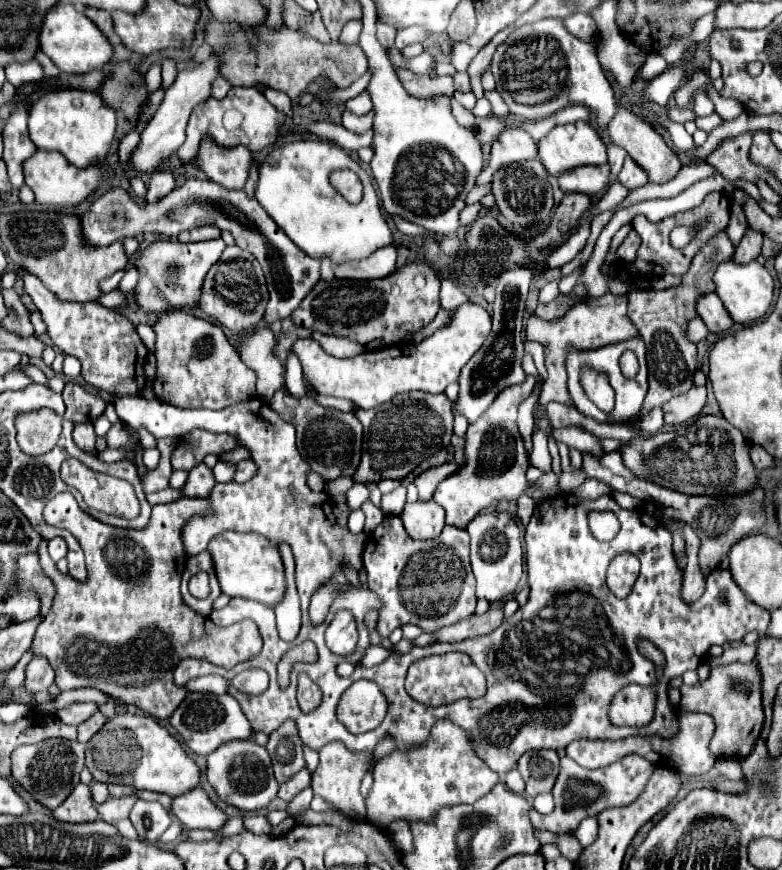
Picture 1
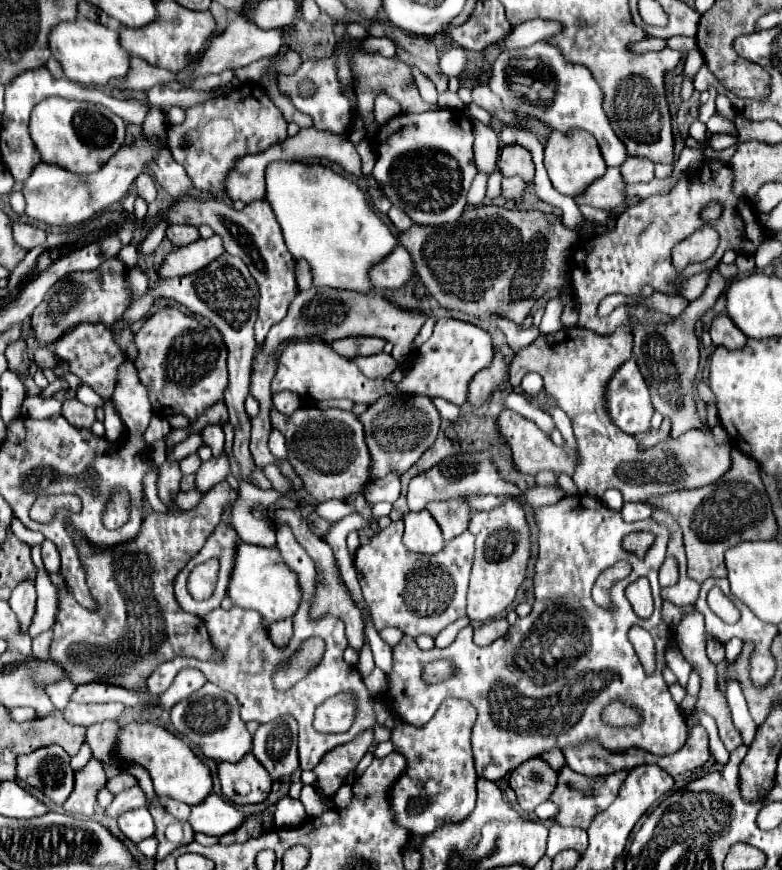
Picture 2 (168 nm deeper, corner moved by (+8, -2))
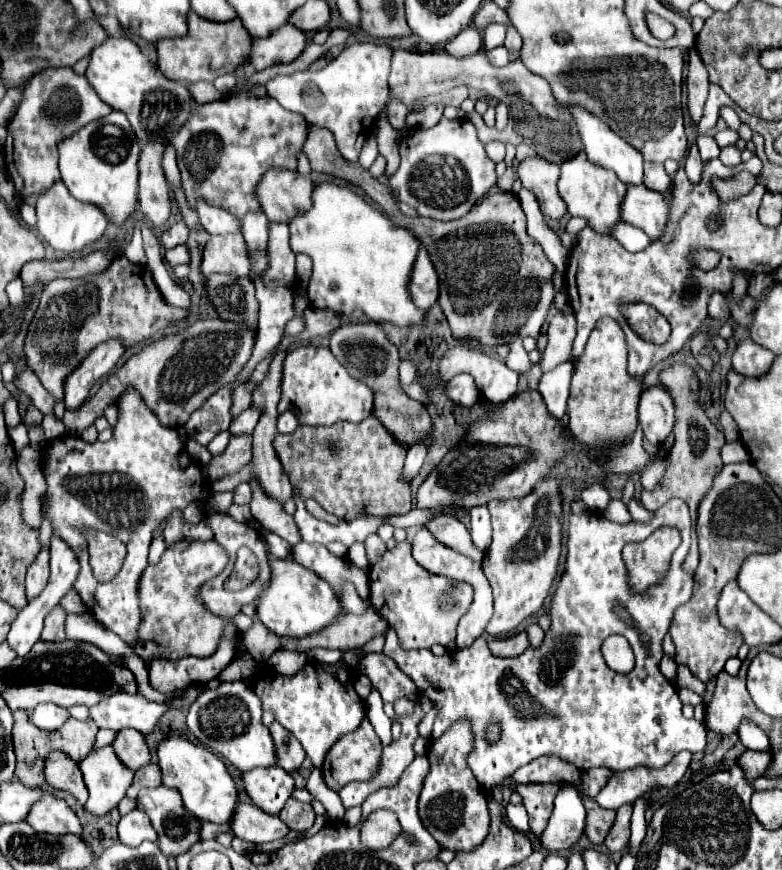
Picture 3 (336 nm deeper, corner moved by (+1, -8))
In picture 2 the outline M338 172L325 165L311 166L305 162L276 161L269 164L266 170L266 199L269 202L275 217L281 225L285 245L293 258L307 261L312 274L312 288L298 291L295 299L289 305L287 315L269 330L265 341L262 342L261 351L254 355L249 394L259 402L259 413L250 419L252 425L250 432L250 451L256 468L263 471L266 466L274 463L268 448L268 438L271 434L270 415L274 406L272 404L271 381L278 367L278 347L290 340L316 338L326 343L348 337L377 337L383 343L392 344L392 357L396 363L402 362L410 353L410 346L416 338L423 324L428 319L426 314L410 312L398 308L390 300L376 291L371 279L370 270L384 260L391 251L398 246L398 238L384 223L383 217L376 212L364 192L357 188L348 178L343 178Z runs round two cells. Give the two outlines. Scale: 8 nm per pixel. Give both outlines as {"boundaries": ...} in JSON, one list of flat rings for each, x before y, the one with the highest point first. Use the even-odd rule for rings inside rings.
{"boundaries":[[[276,161,266,170,266,199,281,225,293,258,307,261,312,287,370,293,376,291,370,270,398,246,398,238,384,223,364,192,348,178,325,165]],[[309,288,298,291,295,299,289,305,287,315,269,330,261,351,254,355,249,394,259,402,259,413,250,419,250,451,256,468,263,471,266,466,274,463,268,448,268,438,271,434,270,415,272,404,271,381,278,367,278,347,290,340,316,338,326,343,348,337,377,337,383,343,392,344,392,357,396,363,402,362,410,353,410,346,416,338,428,316,419,312,410,312,398,308,390,300,386,300,380,291,360,293,355,291,334,290,331,288]]]}

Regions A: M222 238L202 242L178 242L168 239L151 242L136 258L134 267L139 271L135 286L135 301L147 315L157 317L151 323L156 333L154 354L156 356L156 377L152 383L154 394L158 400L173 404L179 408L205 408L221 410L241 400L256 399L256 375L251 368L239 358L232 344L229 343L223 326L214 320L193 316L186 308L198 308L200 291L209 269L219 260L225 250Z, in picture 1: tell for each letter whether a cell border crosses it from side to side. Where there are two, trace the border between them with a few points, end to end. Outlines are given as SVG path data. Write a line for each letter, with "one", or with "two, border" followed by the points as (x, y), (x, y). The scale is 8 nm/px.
A: two, border (185, 311), (175, 308), (156, 316)

